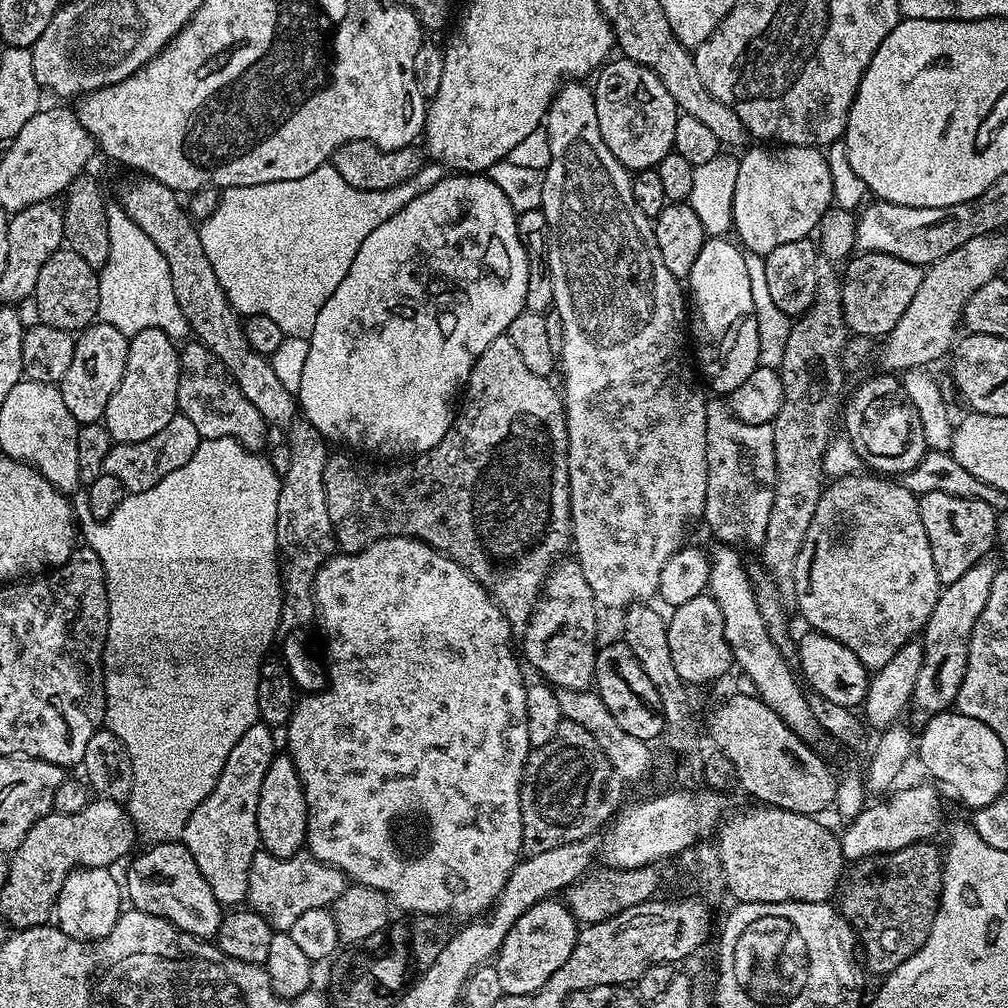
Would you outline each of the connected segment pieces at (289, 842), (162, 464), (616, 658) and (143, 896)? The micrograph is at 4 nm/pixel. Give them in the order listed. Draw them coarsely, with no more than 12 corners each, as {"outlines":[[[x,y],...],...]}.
{"outlines":[[[277,754],[258,794],[261,849],[295,856],[308,838],[306,794]],[[177,414],[142,442],[113,443],[104,471],[150,490],[193,457],[201,437]],[[623,642],[596,653],[594,691],[618,726],[655,741],[658,690]],[[180,840],[131,857],[126,900],[215,937],[222,906]]]}

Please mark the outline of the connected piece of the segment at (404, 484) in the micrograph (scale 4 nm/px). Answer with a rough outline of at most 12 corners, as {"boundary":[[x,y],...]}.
{"boundary":[[505,334],[436,448],[329,455],[335,547],[412,536],[523,629],[572,544],[557,385]]}

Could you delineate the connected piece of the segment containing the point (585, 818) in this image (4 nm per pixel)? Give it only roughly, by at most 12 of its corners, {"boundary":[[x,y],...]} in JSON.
{"boundary":[[569,720],[532,748],[523,851],[596,836],[612,767]]}

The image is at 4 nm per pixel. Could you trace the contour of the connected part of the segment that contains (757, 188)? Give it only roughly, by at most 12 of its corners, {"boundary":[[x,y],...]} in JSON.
{"boundary":[[827,155],[739,157],[731,227],[749,253],[809,239],[833,207]]}

